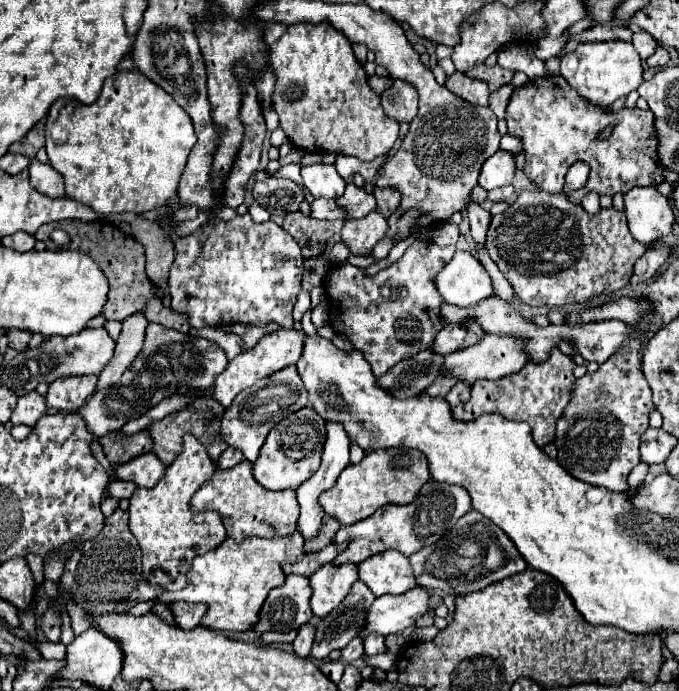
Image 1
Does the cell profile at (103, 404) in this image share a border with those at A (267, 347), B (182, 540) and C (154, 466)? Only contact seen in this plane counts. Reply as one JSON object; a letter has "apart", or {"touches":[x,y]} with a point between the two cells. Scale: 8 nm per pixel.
{"A":{"touches":[218,375]},"B":"apart","C":"apart"}

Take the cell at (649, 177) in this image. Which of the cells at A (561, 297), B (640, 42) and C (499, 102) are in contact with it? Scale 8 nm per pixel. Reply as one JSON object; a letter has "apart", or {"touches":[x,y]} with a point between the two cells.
{"A":{"touches":[548,191]},"B":"apart","C":{"touches":[508,102]}}

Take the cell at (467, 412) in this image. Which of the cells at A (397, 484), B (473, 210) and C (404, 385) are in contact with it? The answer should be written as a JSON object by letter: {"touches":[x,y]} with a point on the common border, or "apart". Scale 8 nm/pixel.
{"A":"apart","B":"apart","C":"apart"}

